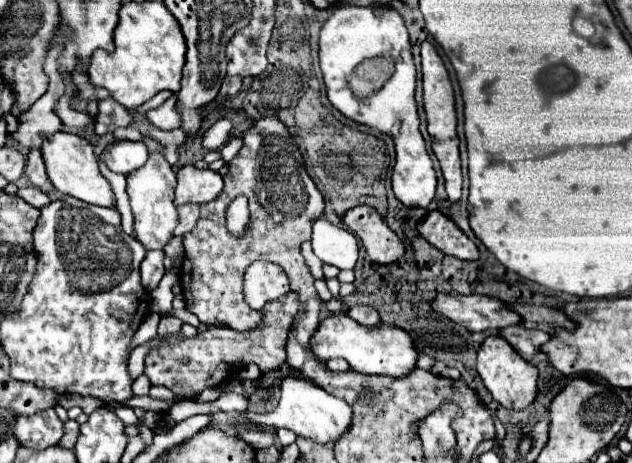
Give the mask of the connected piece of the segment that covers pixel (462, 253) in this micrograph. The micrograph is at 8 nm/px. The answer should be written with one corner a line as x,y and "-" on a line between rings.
438,209
430,211
418,223
418,231
428,243
432,243
444,255
452,255
464,261
478,259
478,247
464,235
464,231
450,217
446,217

